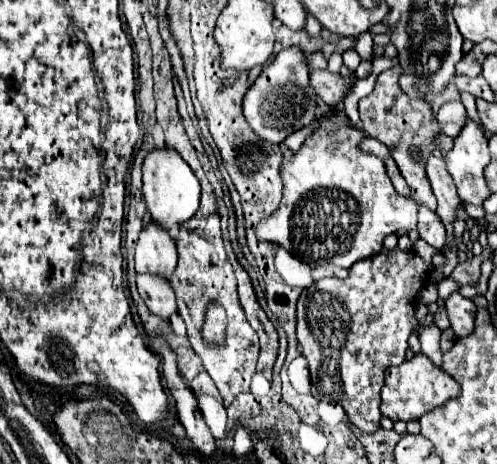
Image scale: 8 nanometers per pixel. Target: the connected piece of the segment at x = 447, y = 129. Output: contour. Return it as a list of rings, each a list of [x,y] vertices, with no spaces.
[[[455,100],[439,108],[437,120],[441,124],[443,134],[455,138],[459,134],[459,128],[463,128],[463,120],[467,120],[467,110],[461,104],[461,100]]]

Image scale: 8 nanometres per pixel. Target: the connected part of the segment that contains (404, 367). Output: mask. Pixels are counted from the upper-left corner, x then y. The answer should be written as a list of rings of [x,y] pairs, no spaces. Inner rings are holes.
[[[415,354],[411,360],[405,360],[403,364],[385,370],[385,386],[381,390],[381,398],[383,398],[381,412],[393,422],[419,420],[423,414],[445,404],[449,398],[459,396],[459,392],[461,392],[459,384],[443,368],[435,366],[427,356]]]

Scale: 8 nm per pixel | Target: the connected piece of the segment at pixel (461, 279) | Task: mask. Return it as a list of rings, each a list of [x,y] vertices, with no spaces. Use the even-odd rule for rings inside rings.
[[[473,256],[471,260],[467,262],[461,262],[451,278],[459,284],[459,286],[473,286],[477,280],[479,280],[479,266],[481,266],[481,256]]]

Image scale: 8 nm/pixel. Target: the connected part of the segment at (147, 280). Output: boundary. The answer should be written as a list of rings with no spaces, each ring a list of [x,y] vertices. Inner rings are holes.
[[[137,276],[137,290],[153,314],[167,320],[177,312],[175,294],[167,280],[159,280],[159,276]]]

